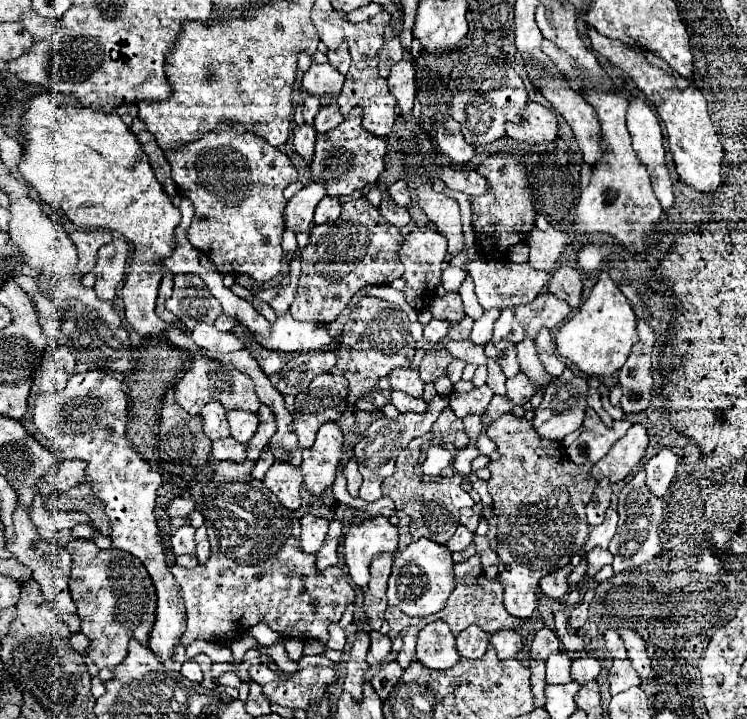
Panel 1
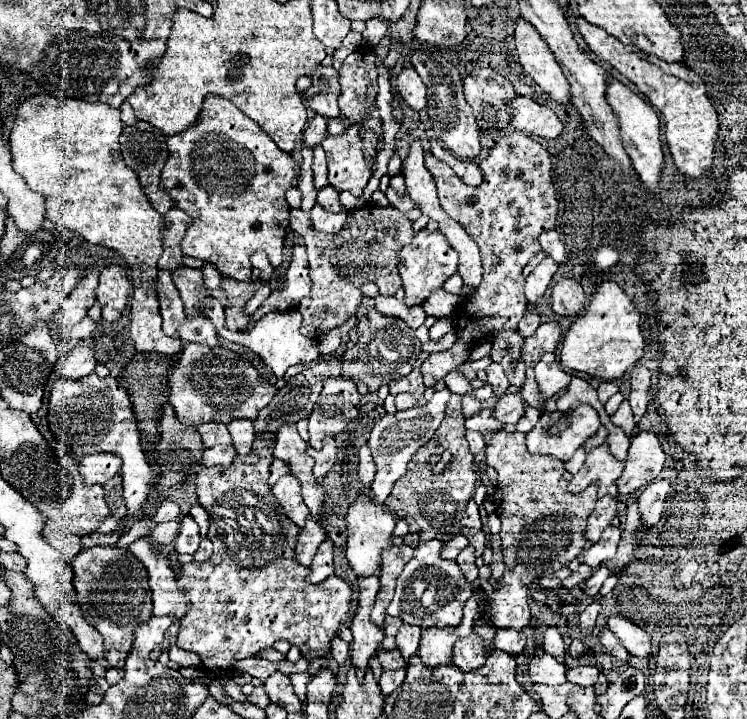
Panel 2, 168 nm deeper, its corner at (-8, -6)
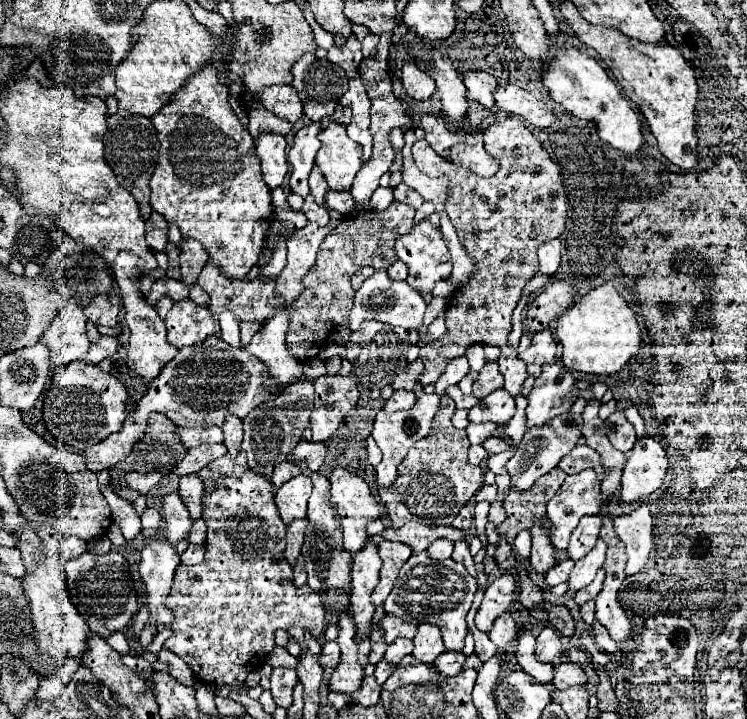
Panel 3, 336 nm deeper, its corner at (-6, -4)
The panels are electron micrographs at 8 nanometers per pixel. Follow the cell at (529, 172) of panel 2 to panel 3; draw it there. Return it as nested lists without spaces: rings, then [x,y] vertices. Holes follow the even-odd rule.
[[[533,132],[509,138],[507,142],[503,142],[503,138],[499,140],[499,136],[497,140],[491,136],[491,144],[487,142],[487,152],[497,160],[499,170],[491,178],[477,178],[469,174],[469,170],[445,162],[445,158],[441,158],[429,146],[429,142],[417,140],[413,146],[413,158],[421,172],[449,180],[445,210],[477,266],[469,284],[455,290],[453,302],[445,312],[449,332],[437,342],[421,348],[419,358],[425,370],[419,380],[423,386],[437,382],[437,378],[445,372],[447,362],[463,356],[469,344],[491,344],[501,350],[499,366],[501,374],[507,378],[505,390],[511,396],[517,396],[521,394],[521,384],[527,378],[527,370],[517,358],[517,350],[507,346],[511,334],[511,314],[525,282],[539,266],[537,246],[543,240],[561,238],[565,234],[565,222],[569,222],[569,198],[565,198],[565,190],[561,190],[557,162],[549,158],[547,144]]]

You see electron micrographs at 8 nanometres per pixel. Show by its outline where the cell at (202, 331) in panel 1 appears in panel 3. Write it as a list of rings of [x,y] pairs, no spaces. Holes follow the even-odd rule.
[[[191,300],[175,302],[165,318],[167,338],[173,346],[193,346],[215,334],[215,316],[207,306],[197,306]]]

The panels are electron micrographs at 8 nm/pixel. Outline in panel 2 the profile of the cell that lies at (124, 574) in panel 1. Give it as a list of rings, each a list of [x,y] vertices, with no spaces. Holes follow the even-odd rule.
[[[87,548],[81,550],[73,562],[73,584],[77,592],[77,604],[83,618],[99,630],[105,640],[105,660],[109,666],[117,668],[125,662],[131,646],[133,634],[139,624],[151,618],[151,588],[147,580],[145,566],[125,548]]]

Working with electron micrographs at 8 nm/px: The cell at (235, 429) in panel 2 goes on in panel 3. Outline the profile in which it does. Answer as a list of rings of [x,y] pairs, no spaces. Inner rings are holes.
[[[237,416],[225,418],[223,434],[225,434],[225,446],[231,454],[231,458],[235,458],[241,450],[241,440],[243,440],[243,422],[241,422],[241,418],[237,418]]]

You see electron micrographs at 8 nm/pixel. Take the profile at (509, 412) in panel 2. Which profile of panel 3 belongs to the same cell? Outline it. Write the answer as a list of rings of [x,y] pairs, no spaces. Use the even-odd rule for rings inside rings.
[[[495,390],[487,398],[479,400],[475,408],[469,410],[471,422],[497,422],[507,424],[515,414],[515,400],[507,390]]]

